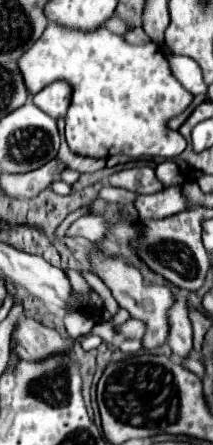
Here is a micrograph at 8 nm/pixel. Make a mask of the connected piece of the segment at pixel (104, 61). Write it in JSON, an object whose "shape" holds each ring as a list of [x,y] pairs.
{"shape":[[[50,23],[42,37],[22,53],[18,69],[22,71],[30,97],[52,81],[70,83],[72,105],[65,116],[65,137],[68,147],[78,155],[110,157],[122,153],[128,157],[176,157],[186,149],[186,141],[178,135],[178,131],[170,131],[168,121],[180,115],[190,105],[194,95],[174,79],[168,61],[156,43],[128,45],[120,35],[114,35],[106,27],[84,33]]]}

